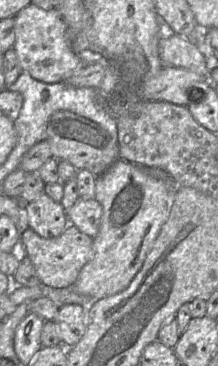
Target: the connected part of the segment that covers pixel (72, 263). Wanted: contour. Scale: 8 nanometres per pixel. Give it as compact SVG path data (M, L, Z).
M68 224L57 237L46 239L27 227L21 233L21 251L29 258L40 282L45 287L66 288L77 279L80 271L92 256L93 238L82 233L73 224Z

